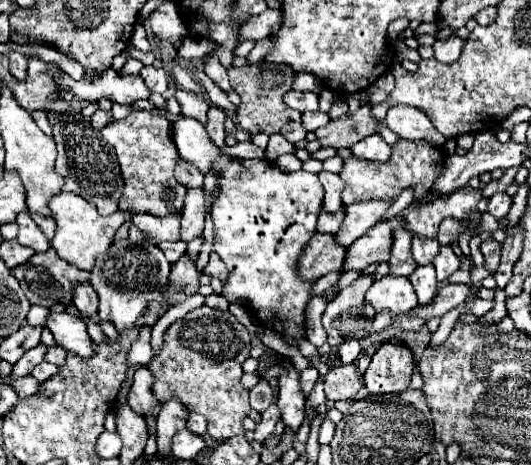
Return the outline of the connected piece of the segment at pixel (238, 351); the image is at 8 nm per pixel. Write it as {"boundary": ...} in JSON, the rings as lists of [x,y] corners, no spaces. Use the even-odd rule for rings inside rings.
{"boundary":[[[210,307],[190,311],[190,319],[172,323],[164,335],[164,345],[158,357],[148,363],[156,375],[154,395],[158,401],[178,397],[192,413],[200,413],[208,421],[210,437],[222,441],[232,435],[244,435],[242,419],[248,417],[248,389],[240,383],[242,363],[250,357],[252,335],[230,313]]]}

